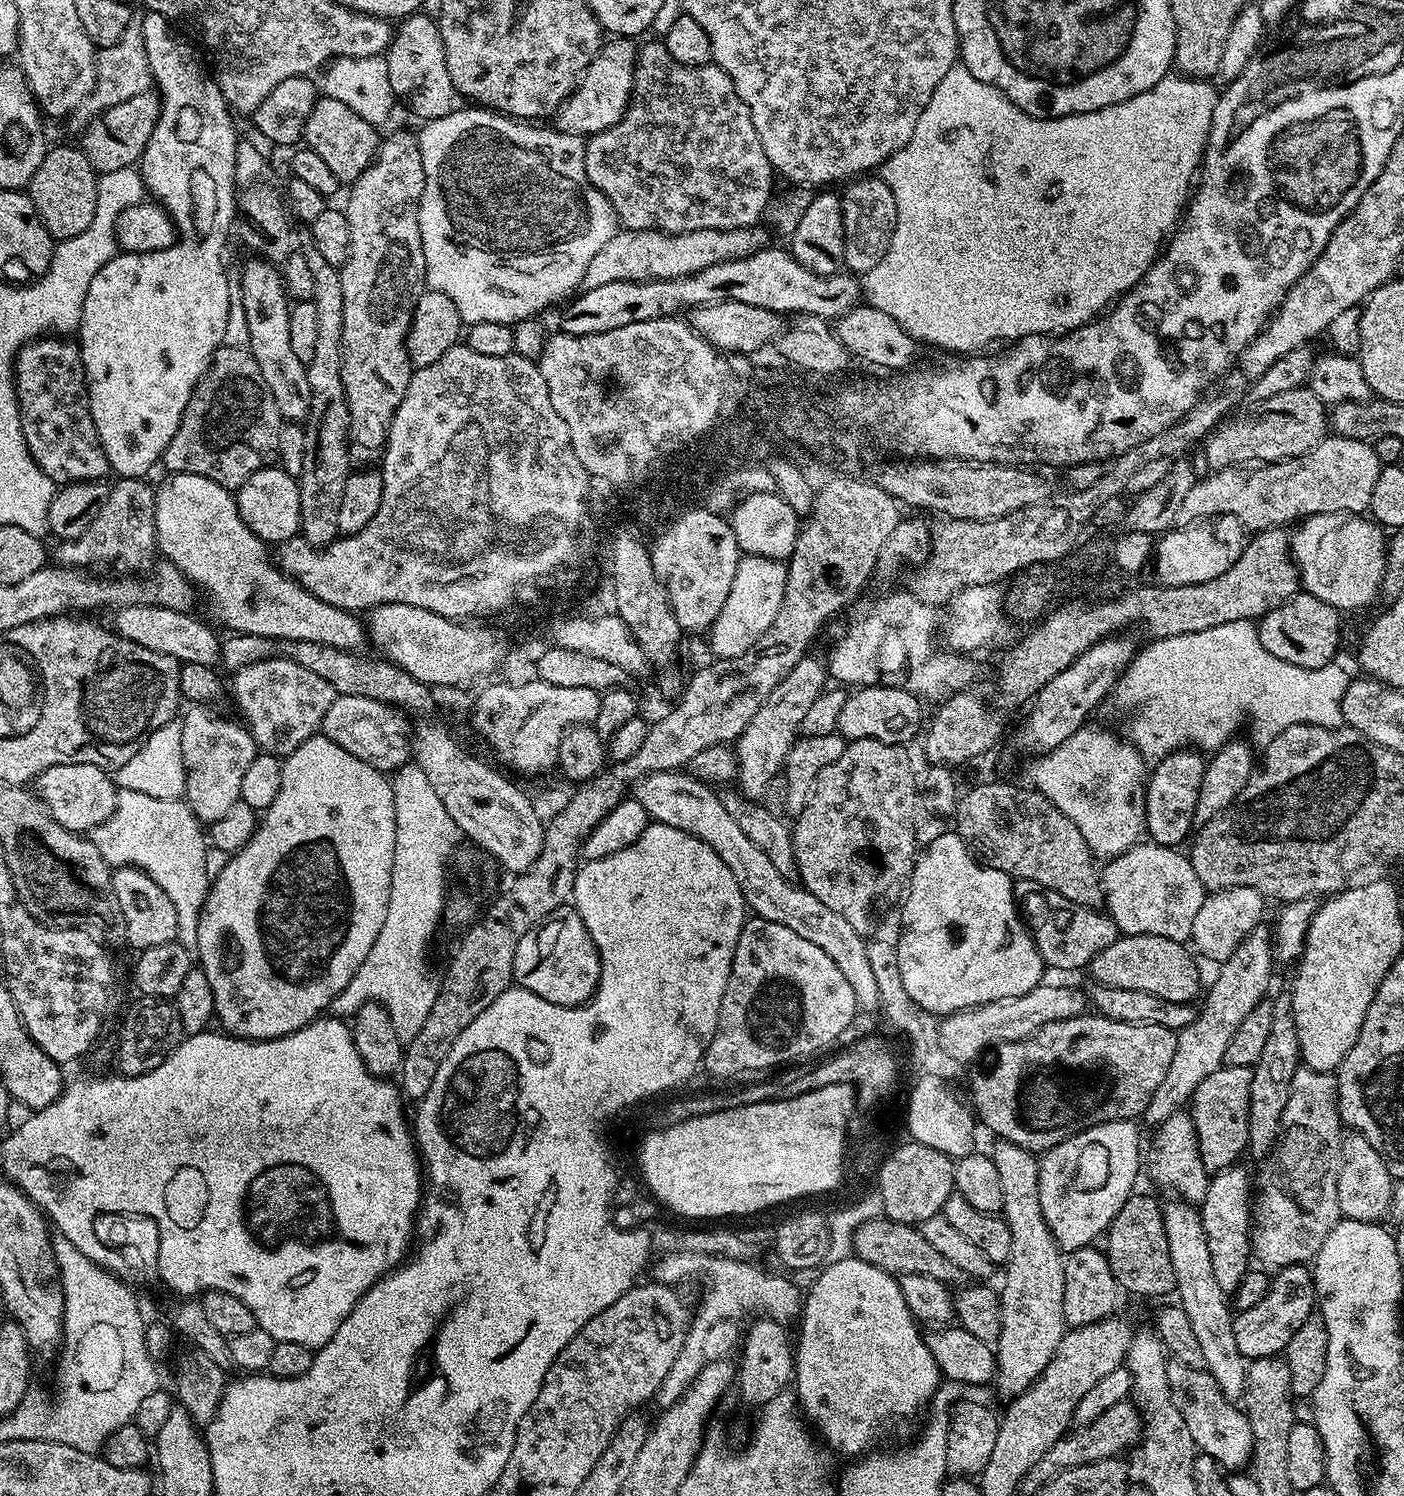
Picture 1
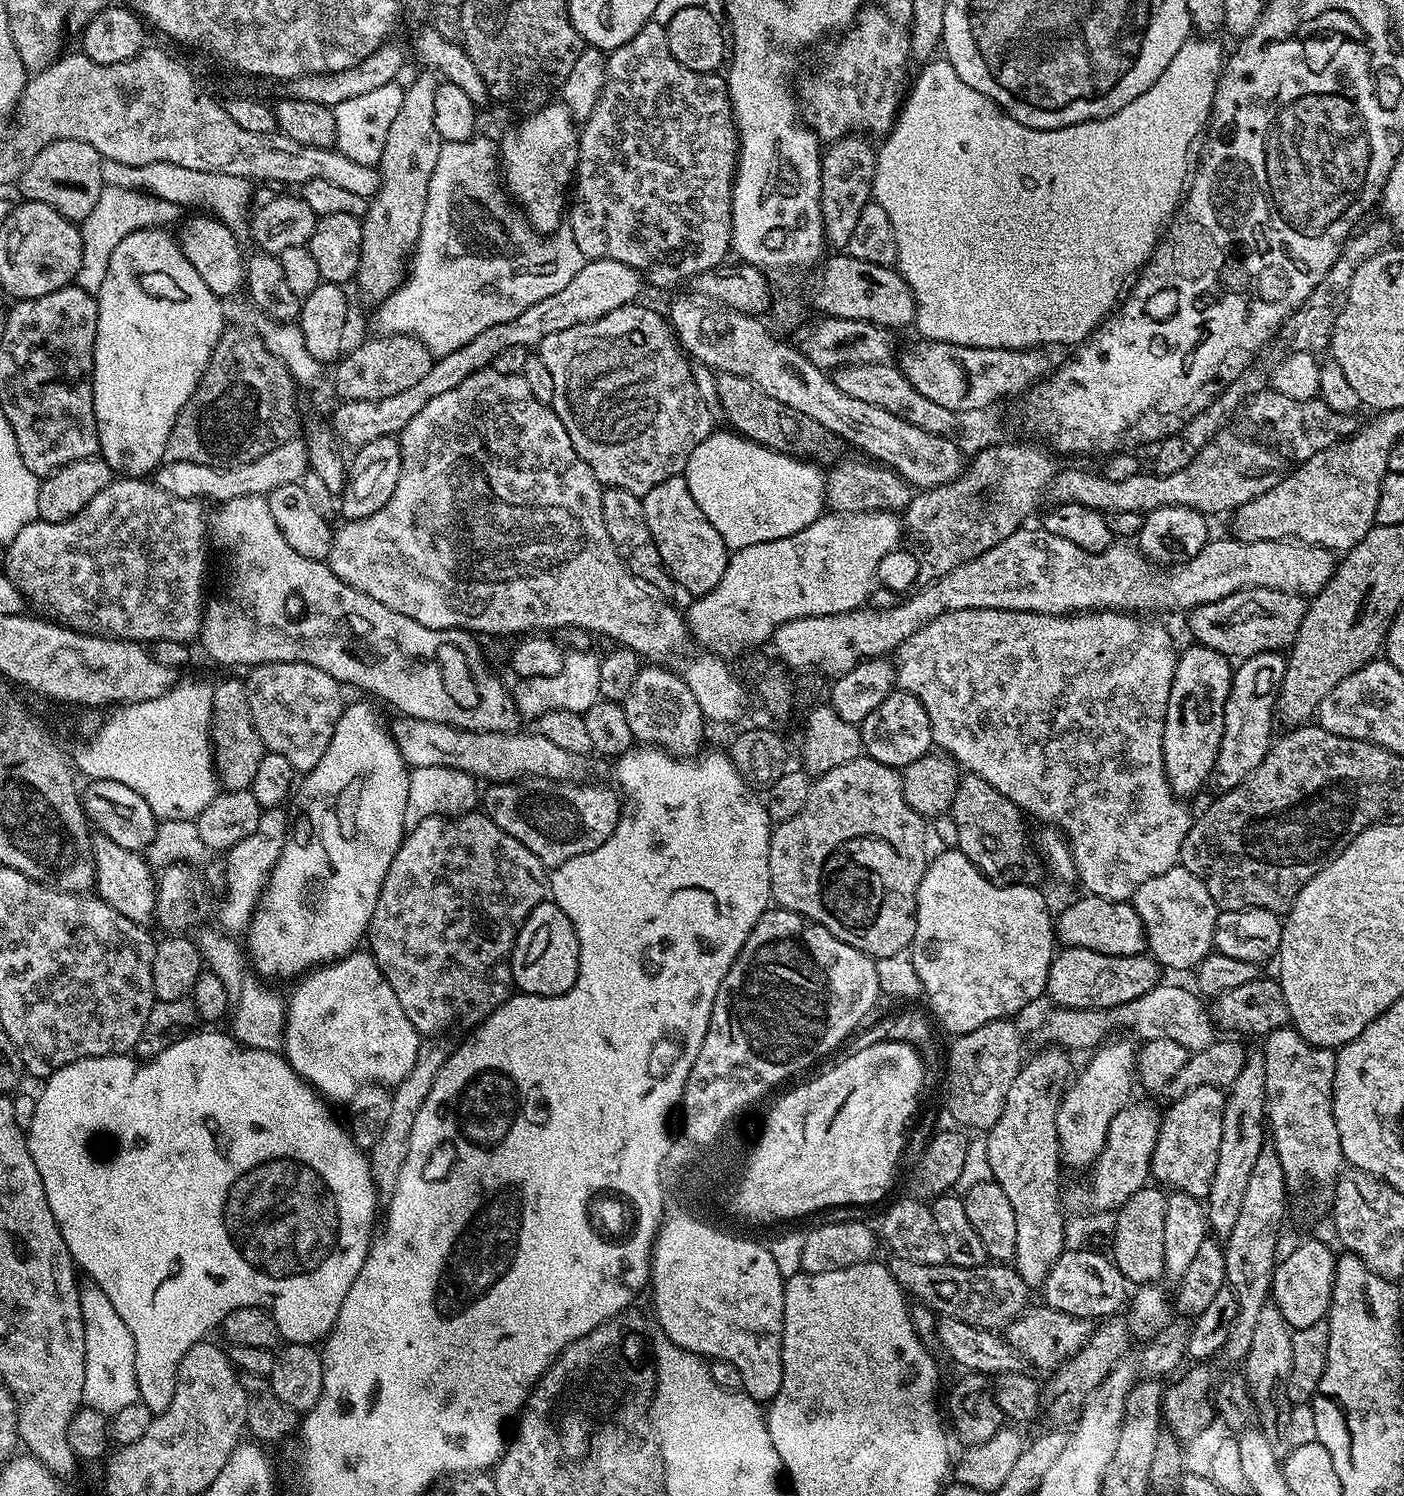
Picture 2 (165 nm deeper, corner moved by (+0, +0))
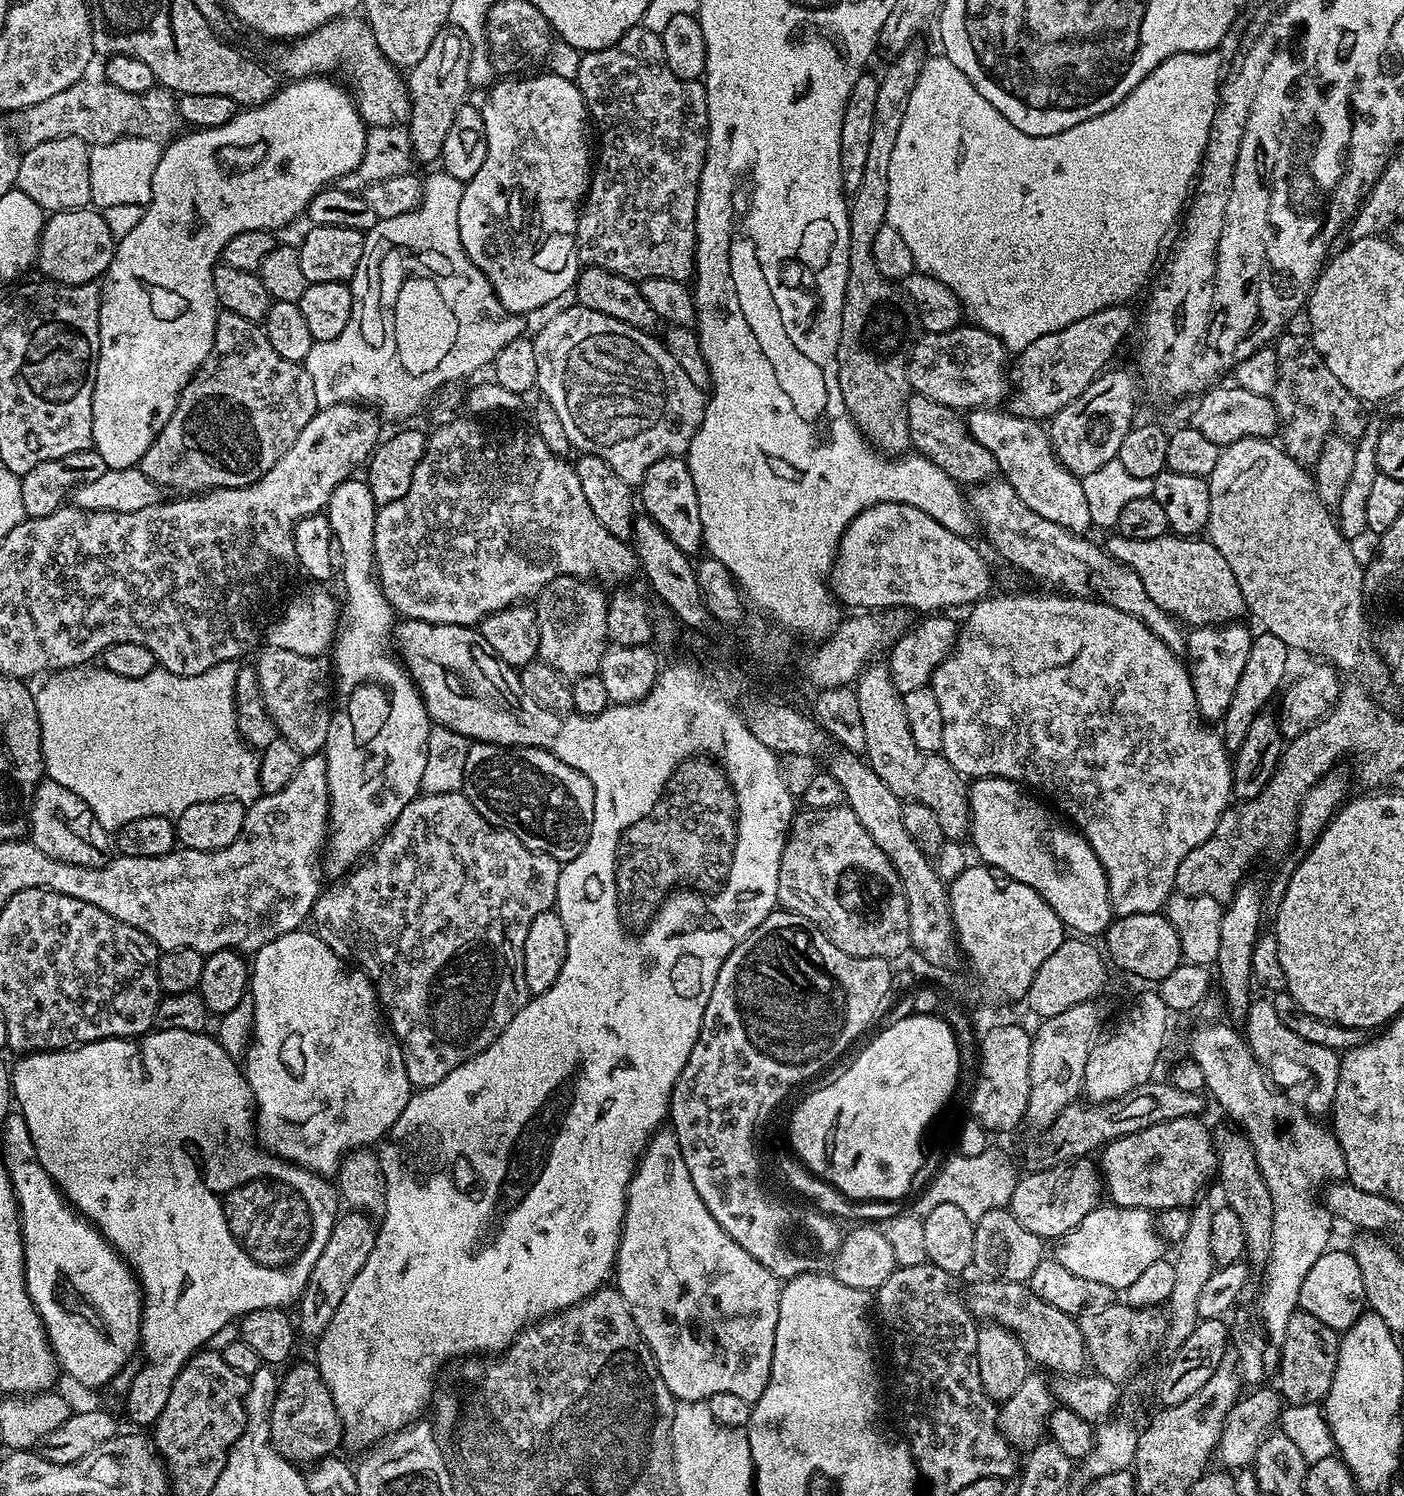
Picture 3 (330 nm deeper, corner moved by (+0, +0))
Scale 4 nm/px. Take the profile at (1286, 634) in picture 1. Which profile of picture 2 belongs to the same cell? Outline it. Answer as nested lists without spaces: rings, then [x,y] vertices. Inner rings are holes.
[[[1241,588],[1218,602],[1200,604],[1187,613],[1191,639],[1229,658],[1243,658],[1263,652],[1291,649],[1302,626],[1306,600],[1290,592],[1269,588]]]

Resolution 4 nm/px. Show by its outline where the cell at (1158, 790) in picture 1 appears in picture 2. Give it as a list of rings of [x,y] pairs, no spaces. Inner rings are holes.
[[[1189,643],[1189,648],[1179,653],[1176,658],[1176,669],[1170,686],[1170,698],[1166,706],[1164,733],[1162,734],[1162,758],[1164,773],[1168,784],[1177,797],[1189,798],[1205,783],[1209,783],[1212,771],[1216,768],[1218,750],[1222,746],[1224,729],[1224,711],[1226,698],[1232,693],[1232,674],[1234,664],[1229,657],[1205,644]]]

